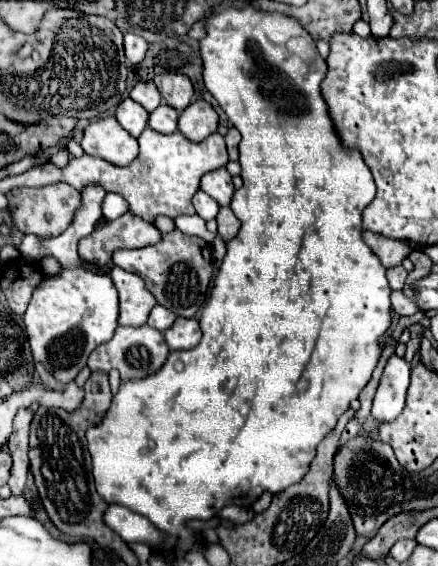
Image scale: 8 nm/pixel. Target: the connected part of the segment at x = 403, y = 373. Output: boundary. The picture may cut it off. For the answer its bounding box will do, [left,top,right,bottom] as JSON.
[371,354,411,422]

